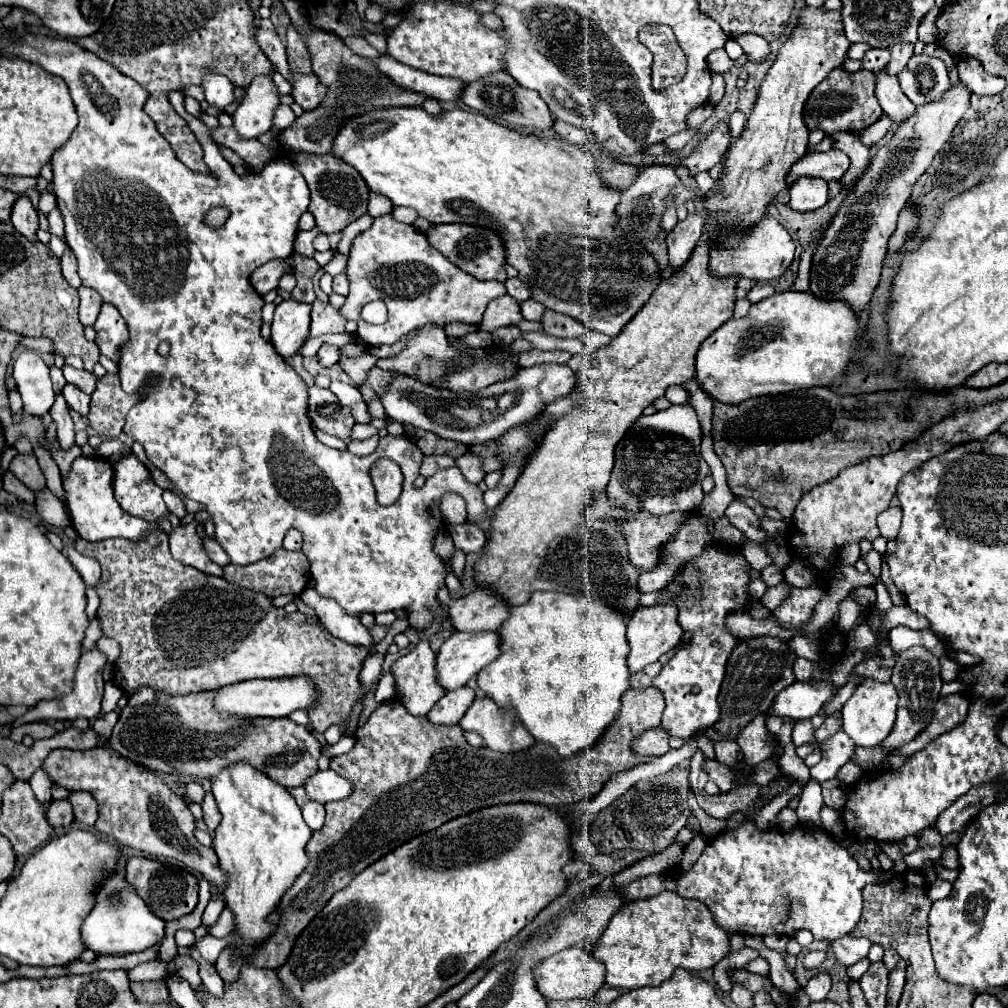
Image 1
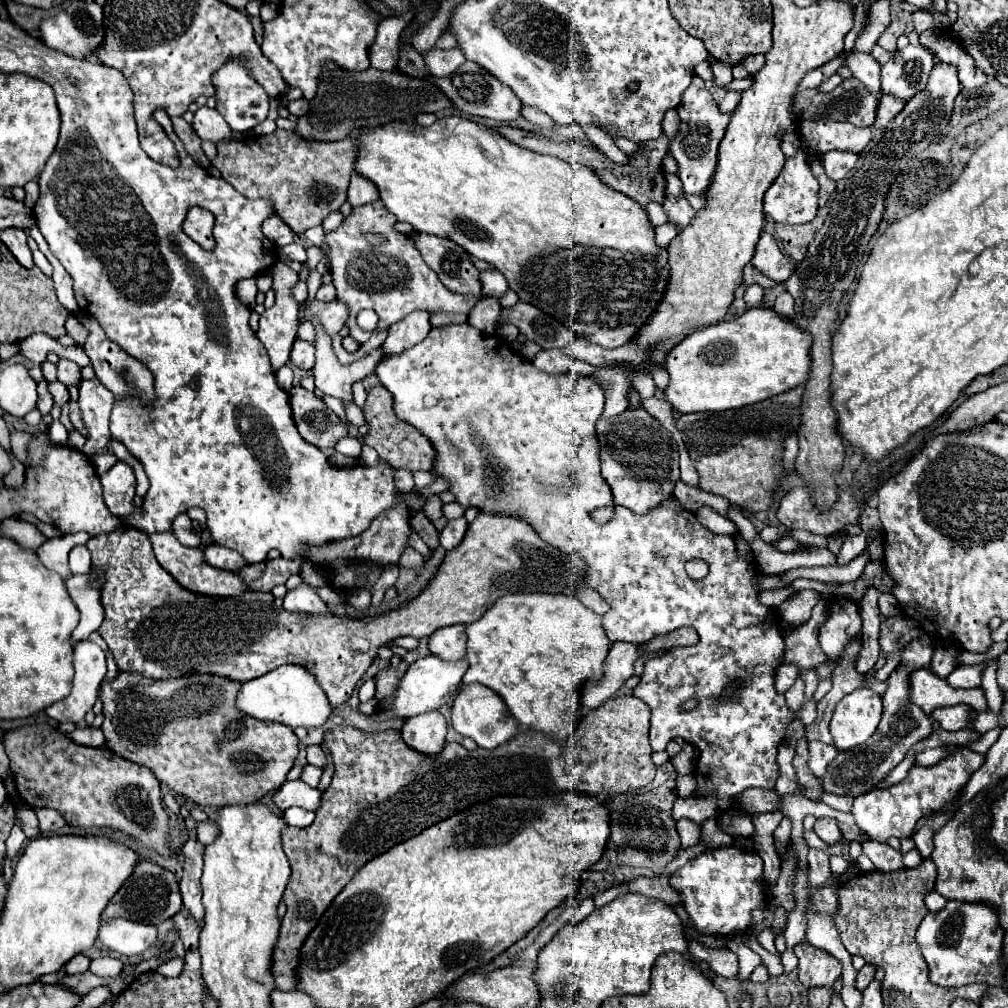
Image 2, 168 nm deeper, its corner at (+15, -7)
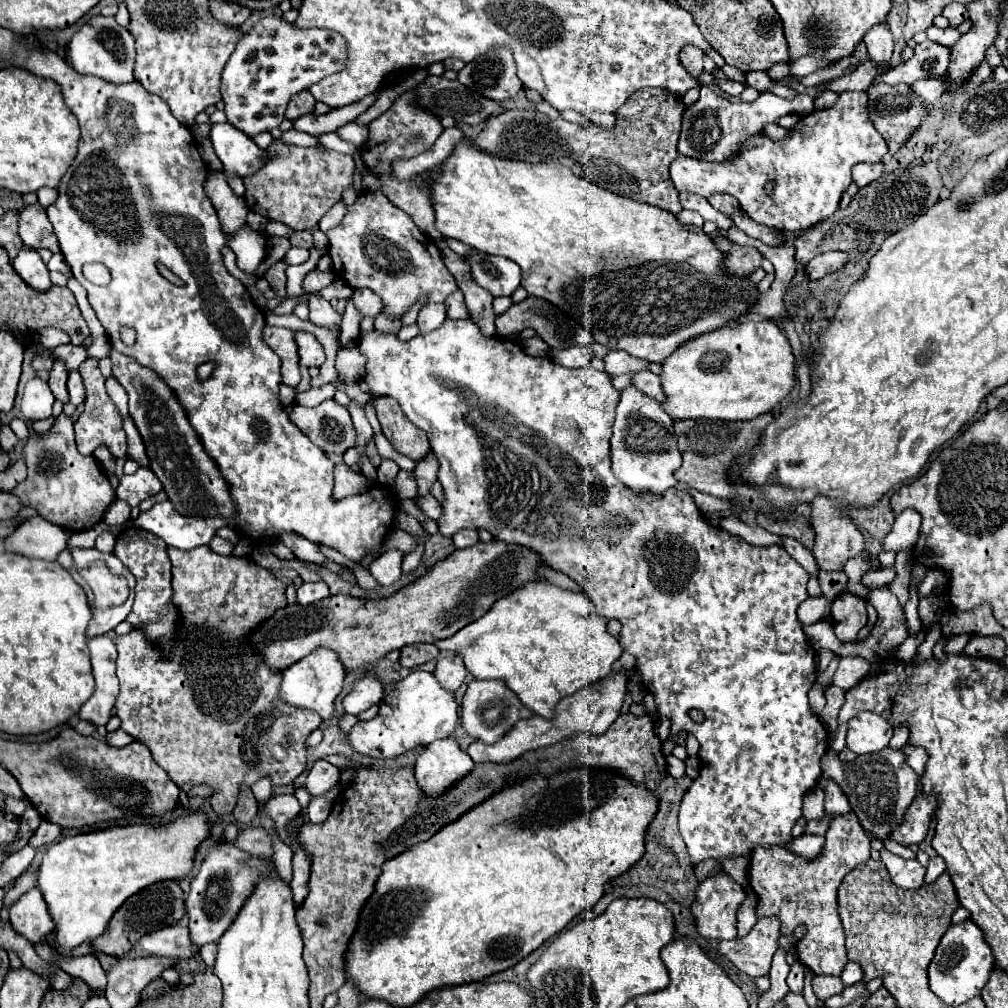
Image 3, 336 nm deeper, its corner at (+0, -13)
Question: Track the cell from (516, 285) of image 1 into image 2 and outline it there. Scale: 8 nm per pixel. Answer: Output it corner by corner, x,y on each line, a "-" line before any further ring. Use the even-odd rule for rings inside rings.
489,268
489,270
481,270
479,272
479,280
481,280
481,294
483,296
495,296
495,298
501,298
505,292
507,292
507,280
501,272
497,272
495,268

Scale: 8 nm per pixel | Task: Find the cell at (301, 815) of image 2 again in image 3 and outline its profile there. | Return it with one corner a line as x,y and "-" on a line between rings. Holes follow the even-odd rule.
314,798
310,804
308,804
308,820
312,824
322,824
328,814
330,814
330,808
332,808
332,802
324,800
324,798

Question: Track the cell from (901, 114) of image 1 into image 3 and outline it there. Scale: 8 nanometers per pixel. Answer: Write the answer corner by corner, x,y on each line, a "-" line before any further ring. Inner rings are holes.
886,24
874,26
864,36
864,44
868,48
868,60
874,62
878,70
888,70
890,60
892,60
892,46
894,46
894,40
892,40
888,26

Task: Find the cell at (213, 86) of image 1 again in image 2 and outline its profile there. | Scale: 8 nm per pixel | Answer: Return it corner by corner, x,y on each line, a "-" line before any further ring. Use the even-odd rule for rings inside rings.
201,106
195,112
193,130
201,140
211,140
215,144
219,144
221,140
235,140
231,136
233,130
229,128
229,124
225,124
223,116
215,108
207,108
207,106

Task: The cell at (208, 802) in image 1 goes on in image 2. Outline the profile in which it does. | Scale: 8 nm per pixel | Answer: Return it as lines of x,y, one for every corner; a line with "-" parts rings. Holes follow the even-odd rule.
207,820
207,822
199,822
197,824
197,840
203,844
211,844
217,838
217,824

